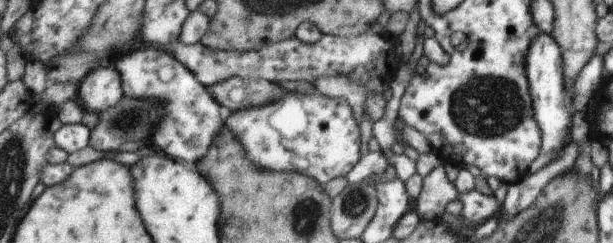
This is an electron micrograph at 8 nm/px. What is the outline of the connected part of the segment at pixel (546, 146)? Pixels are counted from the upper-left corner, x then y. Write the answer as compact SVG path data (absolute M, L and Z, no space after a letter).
M538 33L530 44L528 53L528 78L529 87L532 91L533 109L538 125L541 127L541 153L533 162L532 170L542 169L556 157L562 147L566 145L570 127L572 127L572 101L564 87L564 75L562 75L562 55L558 43L547 33Z

